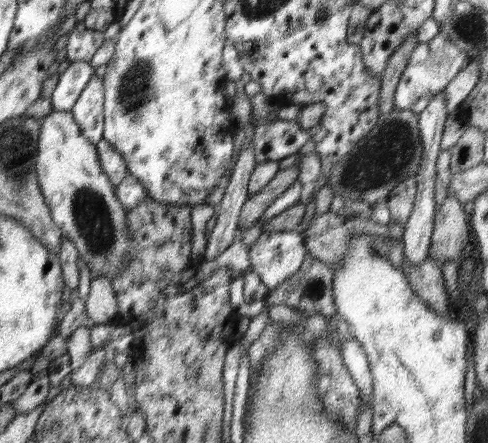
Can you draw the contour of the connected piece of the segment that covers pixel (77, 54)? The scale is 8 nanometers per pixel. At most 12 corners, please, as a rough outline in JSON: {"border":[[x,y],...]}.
{"border":[[76,25],[69,31],[65,59],[89,62],[103,31]]}

